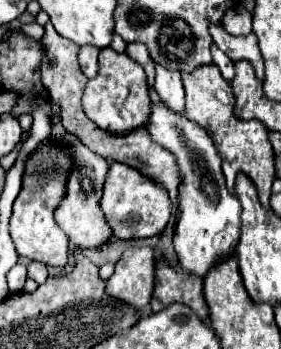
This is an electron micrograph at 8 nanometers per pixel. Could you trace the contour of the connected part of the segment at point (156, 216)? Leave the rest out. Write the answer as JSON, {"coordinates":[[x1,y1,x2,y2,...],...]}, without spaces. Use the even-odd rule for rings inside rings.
{"coordinates":[[113,163,109,167,99,205,105,213,105,221,111,227,113,239,147,239,153,235,161,235,173,211,171,199,161,185,123,163]]}

